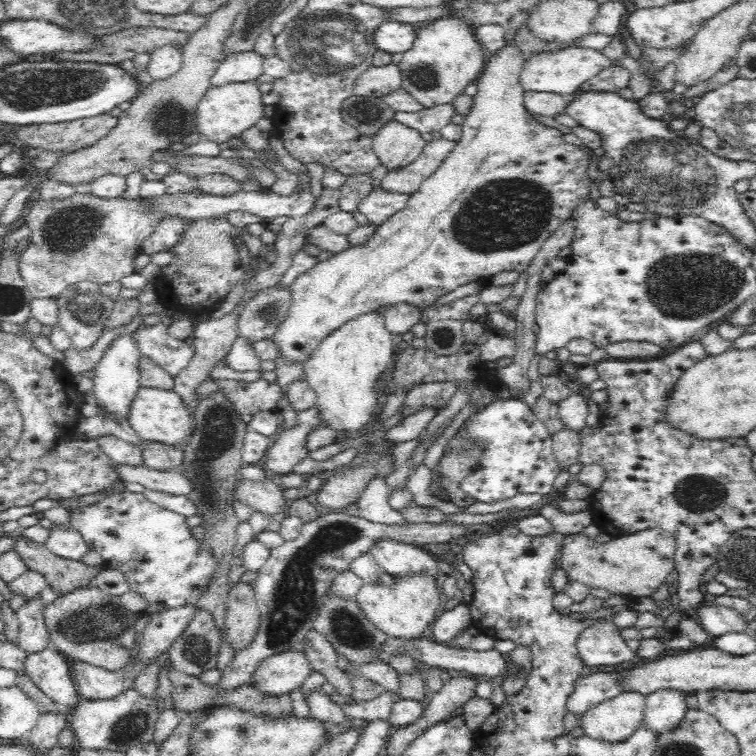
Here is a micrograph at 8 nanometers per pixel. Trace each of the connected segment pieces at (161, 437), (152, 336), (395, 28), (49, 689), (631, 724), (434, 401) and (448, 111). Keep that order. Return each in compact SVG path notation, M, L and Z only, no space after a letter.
M140 387L130 405L128 414L125 416L130 426L136 431L141 440L151 444L176 446L187 444L194 432L191 428L191 414L183 405L180 396L172 390Z
M166 325L140 327L134 331L134 339L143 356L151 358L168 374L178 376L190 364L195 350L187 341L168 336Z
M389 20L380 24L374 32L374 43L378 49L390 54L404 54L416 40L417 25Z
M53 646L28 655L24 674L57 706L70 710L78 704L71 661Z
M628 692L606 700L579 716L584 735L607 743L626 740L644 721L645 696Z
M454 382L420 384L406 393L401 406L400 421L415 415L421 408L438 409L446 404L457 390Z
M448 103L434 108L424 108L415 113L395 112L393 118L424 134L424 132L441 132L444 126L448 126L451 123L450 120L456 113L454 103Z

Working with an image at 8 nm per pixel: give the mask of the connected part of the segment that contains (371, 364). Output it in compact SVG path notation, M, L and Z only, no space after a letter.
M377 311L366 312L358 318L352 318L349 322L339 326L334 332L331 332L314 349L308 362L303 364L307 383L316 391L316 407L320 409L322 420L327 420L329 426L342 431L342 434L357 435L362 431L367 422L367 426L374 421L374 413L377 410L376 391L374 384L382 372L390 369L392 362L392 353L394 352L394 342L392 342L392 333L388 331L385 325L385 317Z

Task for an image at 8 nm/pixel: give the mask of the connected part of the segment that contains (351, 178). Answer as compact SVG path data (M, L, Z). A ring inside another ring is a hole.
M348 174L346 182L339 189L339 209L342 212L352 213L358 209L360 202L374 190L374 178L368 174Z

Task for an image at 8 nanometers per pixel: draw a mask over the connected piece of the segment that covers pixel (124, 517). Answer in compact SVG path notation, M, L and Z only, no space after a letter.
M124 490L108 495L93 505L73 509L65 528L77 532L90 549L96 550L102 557L105 568L120 570L126 577L131 591L143 598L145 606L151 606L158 612L196 603L200 594L205 591L215 567L213 556L203 546L203 542L194 540L185 519L177 512L150 502L143 493Z

